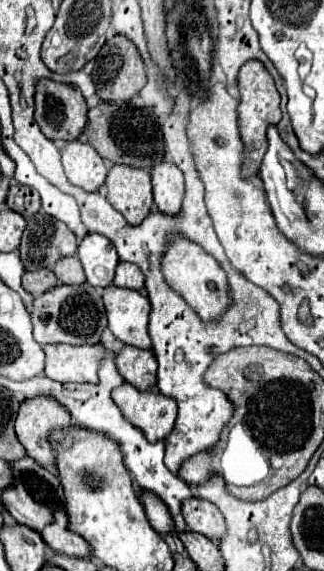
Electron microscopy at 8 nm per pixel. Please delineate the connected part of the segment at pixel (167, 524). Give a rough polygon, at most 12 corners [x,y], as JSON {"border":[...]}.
{"border":[[139,490],[139,500],[159,534],[173,532],[167,504],[153,492]]}

